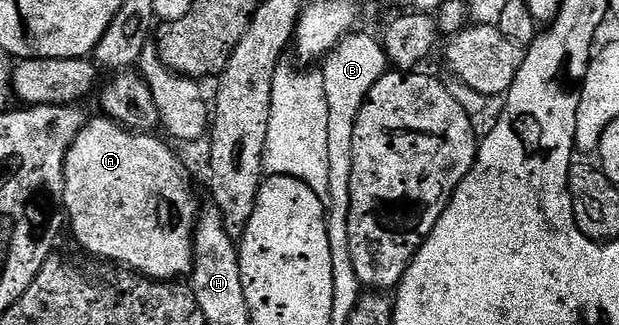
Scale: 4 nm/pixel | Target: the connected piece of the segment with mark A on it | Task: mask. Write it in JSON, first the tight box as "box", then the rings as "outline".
{"box":[62,116,201,282],"outline":[[[106,116],[92,117],[86,126],[81,128],[81,132],[73,140],[67,152],[65,160],[65,172],[63,173],[63,199],[62,209],[65,211],[65,218],[71,221],[71,230],[75,233],[75,238],[91,254],[96,254],[99,258],[104,258],[107,264],[122,264],[128,270],[134,270],[137,274],[143,274],[146,278],[154,278],[156,282],[169,282],[182,279],[190,275],[191,265],[195,257],[193,256],[193,240],[195,239],[195,223],[199,217],[201,203],[195,199],[195,190],[191,187],[191,178],[187,175],[187,170],[183,167],[183,162],[166,146],[168,143],[162,137],[154,138],[156,135],[151,132],[136,132],[128,130],[125,126],[120,126],[117,122],[112,122]]]}

